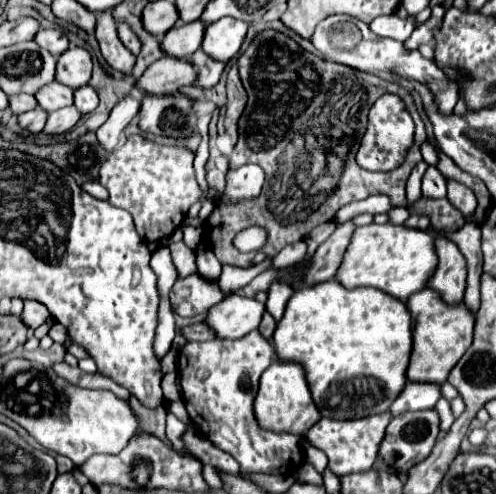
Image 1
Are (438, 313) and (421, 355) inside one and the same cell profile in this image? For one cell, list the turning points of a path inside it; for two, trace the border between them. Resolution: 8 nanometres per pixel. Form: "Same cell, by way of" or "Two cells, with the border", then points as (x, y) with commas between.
Same cell, by way of (421, 347)

